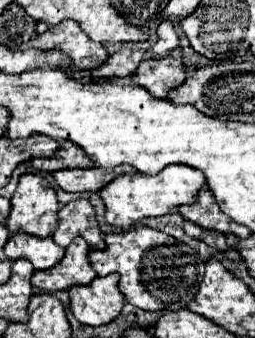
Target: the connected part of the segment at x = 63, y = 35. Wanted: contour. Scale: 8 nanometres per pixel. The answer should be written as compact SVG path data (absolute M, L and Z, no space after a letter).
M64 20L60 26L52 26L44 34L37 35L19 46L19 50L60 50L70 58L70 70L94 70L106 58L108 52L102 44L94 42L74 20Z

